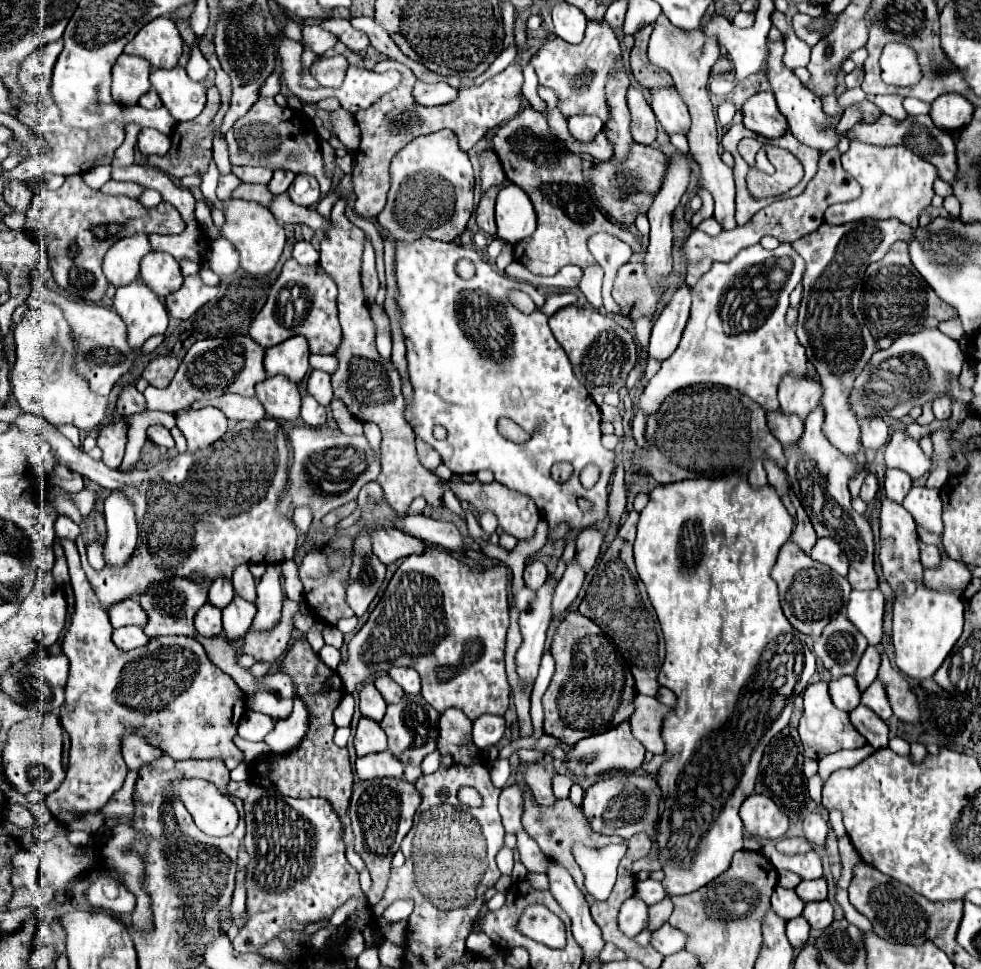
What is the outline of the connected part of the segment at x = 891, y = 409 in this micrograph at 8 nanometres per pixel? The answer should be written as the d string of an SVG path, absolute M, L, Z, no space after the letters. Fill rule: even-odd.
M921 329L917 333L899 335L889 349L877 351L877 355L873 355L869 361L871 377L867 379L865 367L863 373L855 379L851 407L855 409L857 419L877 415L885 419L901 419L915 405L925 405L939 391L943 391L947 379L961 373L964 362L965 355L958 342L943 335L939 329ZM887 359L899 359L899 363L885 363Z

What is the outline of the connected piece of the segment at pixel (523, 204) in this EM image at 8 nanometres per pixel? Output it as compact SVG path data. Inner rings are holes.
M509 185L499 191L495 221L497 235L507 243L519 243L535 231L535 211L521 187Z

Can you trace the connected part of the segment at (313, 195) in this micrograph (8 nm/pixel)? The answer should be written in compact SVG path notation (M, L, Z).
M297 175L295 181L291 183L291 187L287 189L289 197L293 203L303 205L303 207L315 207L319 203L319 183L313 175Z

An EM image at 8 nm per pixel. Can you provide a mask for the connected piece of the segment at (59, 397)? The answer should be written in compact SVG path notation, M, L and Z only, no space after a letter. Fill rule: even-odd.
M45 305L41 309L27 311L15 327L15 347L17 361L11 369L11 391L23 411L39 415L55 427L75 425L77 429L91 431L97 425L103 425L109 397L95 395L89 389L89 381L77 373L77 341L73 339L73 329L61 307Z

